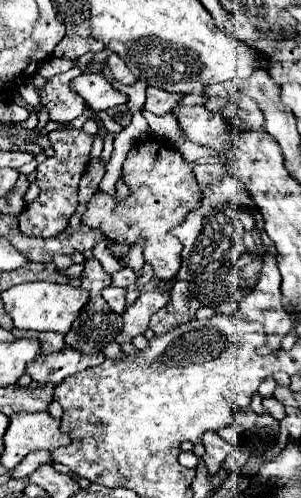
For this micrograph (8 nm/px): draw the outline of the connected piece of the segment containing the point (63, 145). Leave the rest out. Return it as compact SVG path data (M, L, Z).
M72 128L48 132L48 140L52 144L54 156L46 158L46 162L40 162L36 168L36 182L40 194L34 202L26 204L20 214L20 230L26 236L38 238L52 238L64 232L64 228L68 226L68 220L78 206L78 182L86 170L86 164L90 162L94 136L86 134L82 128Z

